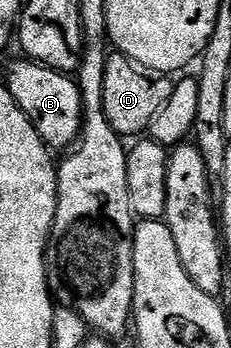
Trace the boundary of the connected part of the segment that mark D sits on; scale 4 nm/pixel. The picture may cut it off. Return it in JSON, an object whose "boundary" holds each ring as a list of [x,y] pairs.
{"boundary":[[[111,51],[104,66],[104,114],[119,136],[138,138],[149,129],[152,118],[168,106],[175,81],[166,74],[151,74],[130,61],[122,52]]]}

